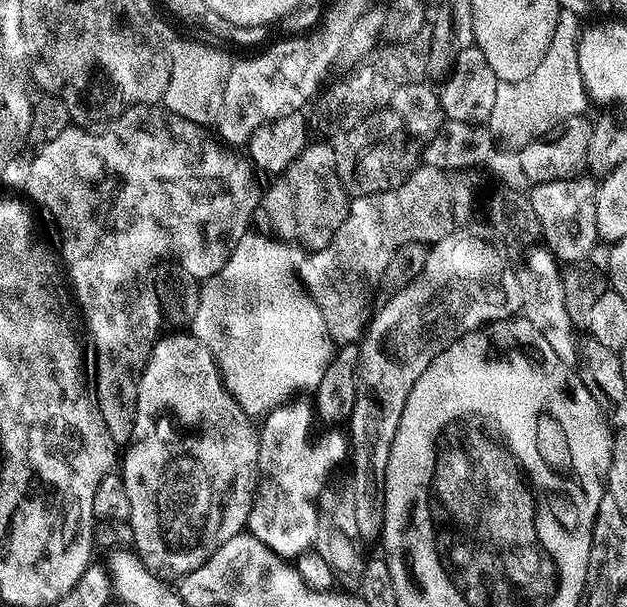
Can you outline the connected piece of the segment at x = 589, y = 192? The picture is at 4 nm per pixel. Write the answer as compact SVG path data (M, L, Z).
M582 176L580 178L568 178L567 180L555 180L554 182L538 182L528 191L529 199L531 200L531 208L535 212L535 216L541 225L541 236L544 245L548 246L554 258L561 264L581 264L586 261L585 258L593 250L593 245L598 245L597 229L595 228L595 196L597 195L597 182L592 177Z

